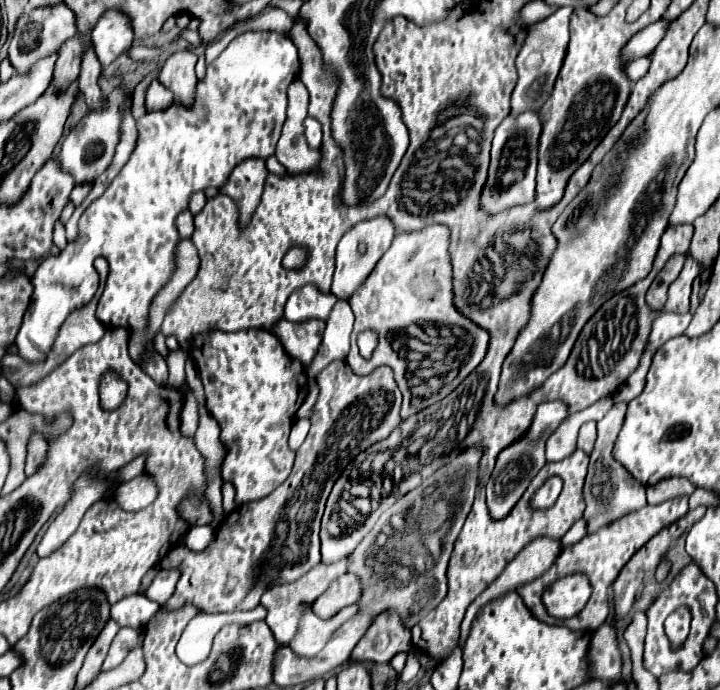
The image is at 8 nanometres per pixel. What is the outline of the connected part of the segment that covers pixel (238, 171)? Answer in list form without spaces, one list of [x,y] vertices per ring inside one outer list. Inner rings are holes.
[[[245,160],[231,174],[227,188],[223,188],[223,194],[231,196],[237,202],[243,226],[247,224],[249,216],[255,212],[255,208],[261,200],[267,174],[269,172],[267,172],[263,160]]]

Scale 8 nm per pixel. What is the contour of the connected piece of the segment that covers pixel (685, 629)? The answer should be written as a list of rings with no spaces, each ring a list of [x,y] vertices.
[[[681,607],[670,614],[665,620],[665,633],[674,649],[678,643],[684,643],[689,634],[691,613],[687,607]]]

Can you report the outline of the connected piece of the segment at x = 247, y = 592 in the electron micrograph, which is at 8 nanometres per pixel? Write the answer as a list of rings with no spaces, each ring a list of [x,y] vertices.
[[[345,360],[331,362],[319,376],[317,384],[321,388],[319,400],[313,408],[311,430],[297,450],[295,466],[289,478],[267,498],[259,502],[249,502],[235,508],[223,524],[215,530],[213,542],[205,552],[191,552],[189,548],[171,548],[167,556],[161,560],[161,568],[179,568],[181,578],[177,582],[177,590],[171,600],[165,604],[167,608],[181,608],[191,602],[201,612],[235,612],[235,610],[253,610],[259,606],[259,598],[271,584],[283,584],[297,580],[305,572],[309,572],[315,564],[321,562],[319,554],[319,522],[323,516],[323,508],[327,496],[343,472],[343,468],[365,448],[387,438],[393,428],[399,426],[401,416],[401,392],[393,380],[393,374],[387,376],[357,376],[349,368]]]

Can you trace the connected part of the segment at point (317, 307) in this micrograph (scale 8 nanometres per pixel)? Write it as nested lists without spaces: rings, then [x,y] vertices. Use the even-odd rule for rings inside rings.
[[[313,284],[297,288],[285,302],[283,318],[289,322],[303,322],[311,318],[327,318],[337,298],[333,294],[325,294]]]

